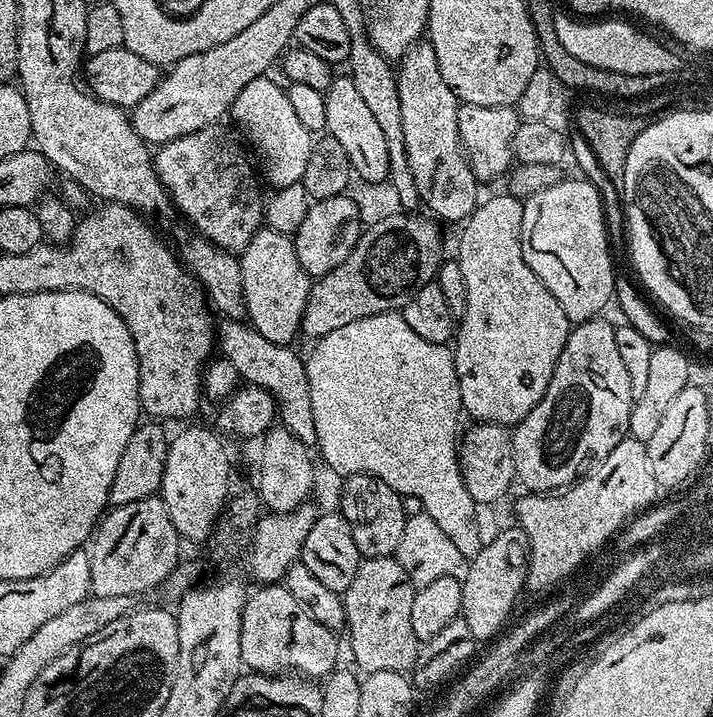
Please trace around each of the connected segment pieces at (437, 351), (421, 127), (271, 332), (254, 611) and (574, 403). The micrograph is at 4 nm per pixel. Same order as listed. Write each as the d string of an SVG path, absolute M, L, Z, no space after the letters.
M399 311L358 318L358 322L338 326L338 330L319 337L313 344L316 345L312 353L307 353L304 369L310 382L310 406L314 406L315 447L320 448L321 458L334 471L341 472L341 477L366 474L386 482L402 498L418 498L424 512L438 522L439 529L471 562L481 550L482 539L476 521L478 505L470 498L460 473L458 429L462 409L452 348L426 342L426 338L414 334Z
M427 42L413 44L398 61L395 73L398 106L402 114L402 138L406 140L406 158L410 160L420 203L425 209L429 208L427 211L437 221L463 222L477 206L478 181L464 149L460 147L458 110L461 101L457 100L454 90L446 86L446 78L442 78L442 70L438 70L438 58L434 58L432 45Z
M262 226L254 238L250 238L244 251L239 253L238 259L242 270L247 319L258 330L258 334L262 334L262 338L270 338L270 342L275 344L291 345L292 339L300 332L306 298L313 285L306 270L302 270L298 262L292 236L284 236L272 228Z
M279 583L266 584L257 587L257 592L247 597L242 610L242 630L240 631L240 641L242 642L241 665L245 669L256 674L265 676L278 676L281 674L299 674L305 678L323 678L337 667L336 660L336 636L333 629L322 626Z
M597 318L575 325L569 331L568 341L554 366L554 374L550 378L550 386L546 394L526 414L521 424L515 425L512 432L512 449L514 450L514 466L516 479L532 494L552 494L576 483L581 476L601 464L628 436L630 414L633 399L630 394L630 377L626 374L626 365L618 354L618 345L613 321Z

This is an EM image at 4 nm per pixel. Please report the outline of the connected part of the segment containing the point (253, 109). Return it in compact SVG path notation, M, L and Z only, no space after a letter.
M268 76L254 79L238 94L230 116L252 142L271 187L285 188L300 183L302 174L306 172L314 138L299 121L282 86L280 88Z

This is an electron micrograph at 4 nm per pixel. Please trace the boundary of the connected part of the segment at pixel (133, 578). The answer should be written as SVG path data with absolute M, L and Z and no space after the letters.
M159 495L150 498L138 498L138 502L126 502L126 506L115 506L97 524L90 540L88 561L90 562L91 595L94 596L130 596L139 597L139 592L148 592L165 583L168 575L181 563L180 544L182 537L174 530L170 514Z

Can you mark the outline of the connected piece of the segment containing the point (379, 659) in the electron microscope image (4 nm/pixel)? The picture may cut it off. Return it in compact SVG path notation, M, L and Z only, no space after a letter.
M395 555L361 559L358 574L354 574L354 582L350 582L348 589L342 593L348 644L356 659L355 667L361 673L378 670L407 673L415 664L418 641L414 625L410 623L410 613L414 607L416 590Z

